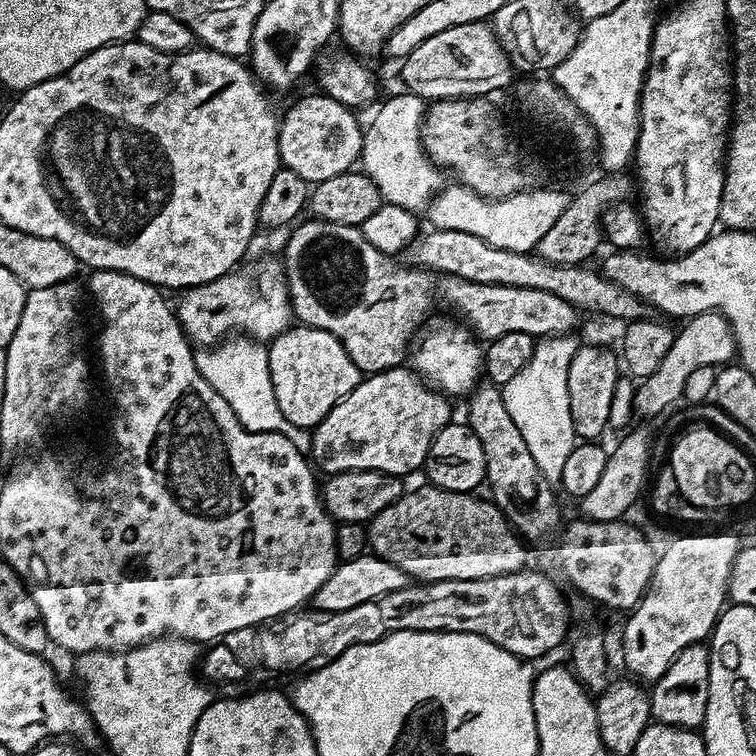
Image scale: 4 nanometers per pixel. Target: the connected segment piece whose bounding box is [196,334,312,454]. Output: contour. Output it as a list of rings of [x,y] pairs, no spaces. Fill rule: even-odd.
[[[243,334],[225,338],[215,346],[196,352],[196,369],[226,398],[230,410],[242,422],[248,432],[273,432],[282,434],[299,452],[308,454],[312,450],[312,433],[309,429],[294,426],[282,410],[278,410],[278,398],[274,398],[274,382],[270,378],[270,362],[267,347],[261,341]]]

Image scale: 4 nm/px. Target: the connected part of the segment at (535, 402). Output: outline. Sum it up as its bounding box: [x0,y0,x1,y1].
[502,334,578,486]

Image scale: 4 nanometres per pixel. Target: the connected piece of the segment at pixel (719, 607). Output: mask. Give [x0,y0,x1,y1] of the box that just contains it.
[622,532,742,684]

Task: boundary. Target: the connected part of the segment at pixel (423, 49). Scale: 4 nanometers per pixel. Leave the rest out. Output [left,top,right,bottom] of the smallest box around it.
[400,20,514,102]

